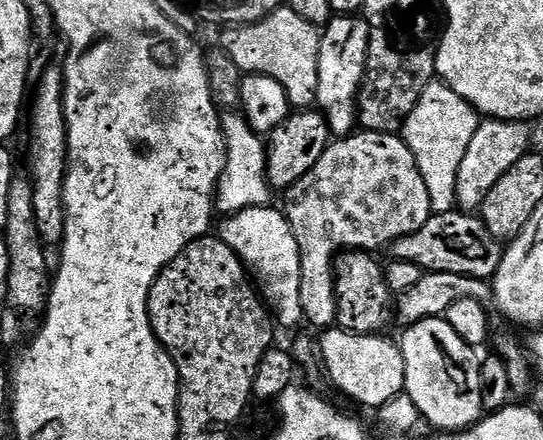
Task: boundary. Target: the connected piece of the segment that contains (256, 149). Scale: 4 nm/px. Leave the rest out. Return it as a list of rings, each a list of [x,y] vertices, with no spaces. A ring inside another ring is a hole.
[[[227,110],[220,119],[222,138],[226,144],[226,164],[216,188],[216,211],[219,216],[229,217],[249,207],[271,206],[272,188],[266,177],[267,144],[259,132],[250,128],[246,116],[237,110]]]

